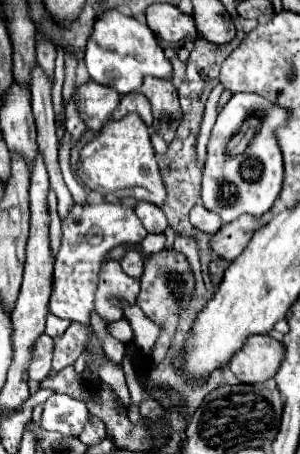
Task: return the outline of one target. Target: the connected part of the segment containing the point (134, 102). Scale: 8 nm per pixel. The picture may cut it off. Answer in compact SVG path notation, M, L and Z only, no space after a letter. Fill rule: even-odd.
M142 93L124 95L122 101L120 101L120 111L122 111L122 113L138 113L146 125L152 125L150 101L148 101Z

